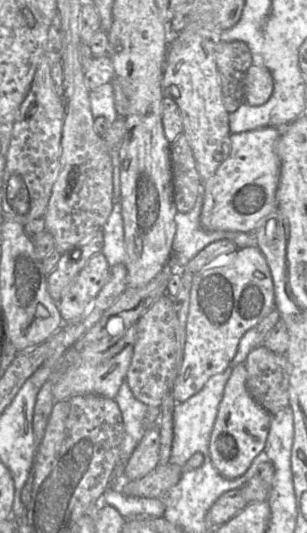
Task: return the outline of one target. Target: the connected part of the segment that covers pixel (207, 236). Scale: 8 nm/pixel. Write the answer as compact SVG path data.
M202 194L188 213L177 211L174 220L176 224L176 234L172 246L171 258L175 260L175 266L183 268L201 250L209 244L229 239L240 249L247 246L256 246L253 233L242 233L232 231L207 231L200 223L200 215L203 205Z

